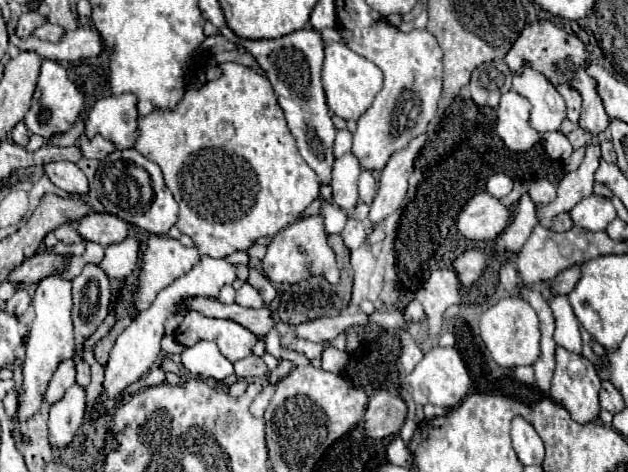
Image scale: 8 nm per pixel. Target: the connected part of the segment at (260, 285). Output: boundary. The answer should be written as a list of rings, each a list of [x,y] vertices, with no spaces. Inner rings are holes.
[[[250,267],[250,275],[248,275],[248,283],[262,295],[264,303],[270,303],[276,297],[276,291],[270,283],[270,279],[266,275],[262,275],[256,267]]]

